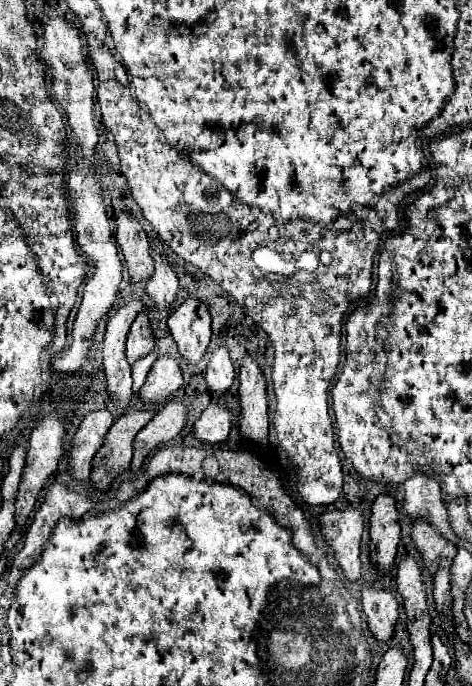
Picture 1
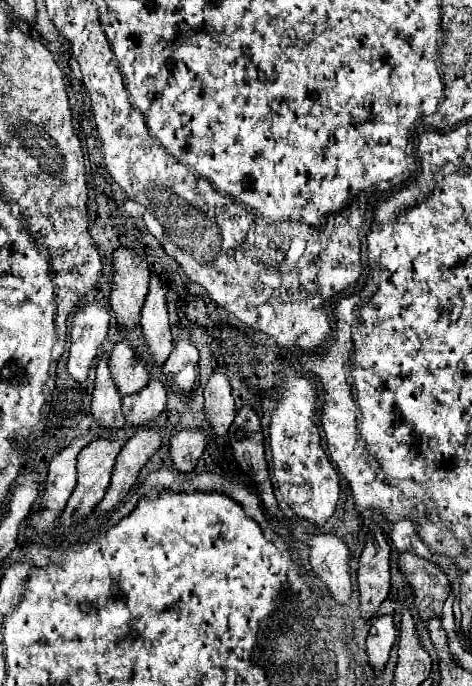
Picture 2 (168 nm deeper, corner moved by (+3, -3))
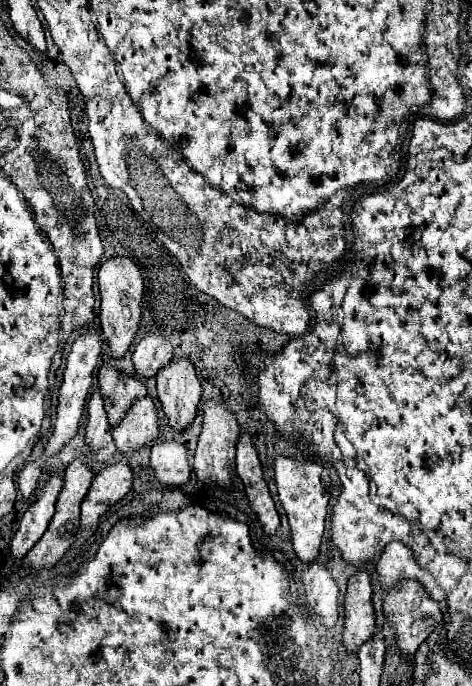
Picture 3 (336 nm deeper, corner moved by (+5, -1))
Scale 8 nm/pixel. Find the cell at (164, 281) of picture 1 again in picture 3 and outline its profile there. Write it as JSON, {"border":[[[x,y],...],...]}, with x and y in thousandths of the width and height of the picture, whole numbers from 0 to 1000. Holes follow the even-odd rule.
{"border":[[[316,484],[286,504],[278,525],[294,548],[324,551],[341,539],[341,534],[354,534],[362,528],[362,519],[367,519],[367,507],[358,496],[350,496],[341,484]]]}

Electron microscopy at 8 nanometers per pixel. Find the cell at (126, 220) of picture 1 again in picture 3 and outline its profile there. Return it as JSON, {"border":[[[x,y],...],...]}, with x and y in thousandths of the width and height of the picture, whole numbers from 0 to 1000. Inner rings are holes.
{"border":[[[235,376],[222,379],[210,391],[210,423],[214,423],[214,446],[210,446],[210,466],[214,481],[227,499],[227,513],[235,522],[252,525],[273,510],[294,464],[299,464],[299,434],[303,434],[303,405],[290,385],[278,376]]]}

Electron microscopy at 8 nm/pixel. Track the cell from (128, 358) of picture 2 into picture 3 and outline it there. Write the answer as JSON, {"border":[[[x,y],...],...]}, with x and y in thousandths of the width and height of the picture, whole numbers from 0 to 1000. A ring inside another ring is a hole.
{"border":[[[218,534],[206,551],[235,621],[248,621],[256,606],[265,606],[265,598],[273,598],[290,580],[311,577],[311,566],[299,554],[265,548],[239,534]]]}

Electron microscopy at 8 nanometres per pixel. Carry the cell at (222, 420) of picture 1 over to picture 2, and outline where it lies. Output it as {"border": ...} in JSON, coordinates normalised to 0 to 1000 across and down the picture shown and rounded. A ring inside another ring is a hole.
{"border":[[[400,624],[400,627],[383,627],[371,636],[362,636],[358,653],[362,653],[367,679],[383,688],[409,685],[417,671],[439,653],[439,644],[443,641],[430,624]]]}

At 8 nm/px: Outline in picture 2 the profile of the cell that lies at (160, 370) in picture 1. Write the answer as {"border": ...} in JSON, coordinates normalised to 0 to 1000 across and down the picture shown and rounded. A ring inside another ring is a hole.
{"border":[[[316,554],[316,560],[278,574],[261,577],[261,601],[269,606],[269,618],[278,621],[303,621],[324,615],[354,589],[354,566],[341,554]]]}

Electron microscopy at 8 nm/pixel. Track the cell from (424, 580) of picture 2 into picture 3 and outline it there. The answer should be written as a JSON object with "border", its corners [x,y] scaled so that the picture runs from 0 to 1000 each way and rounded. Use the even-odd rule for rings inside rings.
{"border":[[[858,845],[845,848],[837,863],[824,863],[811,875],[811,895],[820,898],[820,907],[837,915],[837,930],[841,930],[841,942],[850,948],[850,959],[867,968],[871,959],[879,956],[883,945],[892,942],[892,936],[905,933],[905,927],[934,910],[939,895],[926,883],[926,878],[917,878],[909,872],[909,866],[896,860],[892,851],[883,851],[879,845]]]}

